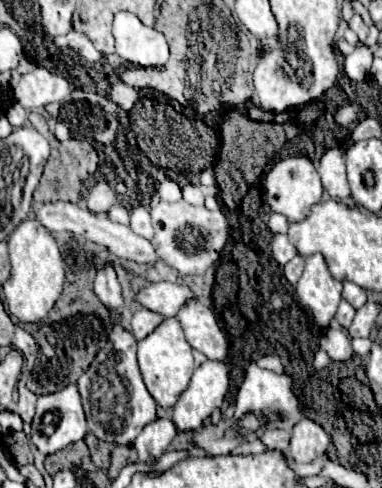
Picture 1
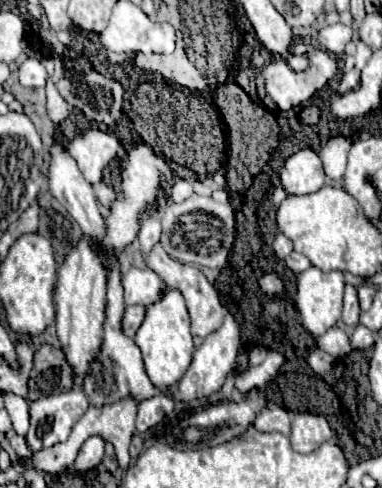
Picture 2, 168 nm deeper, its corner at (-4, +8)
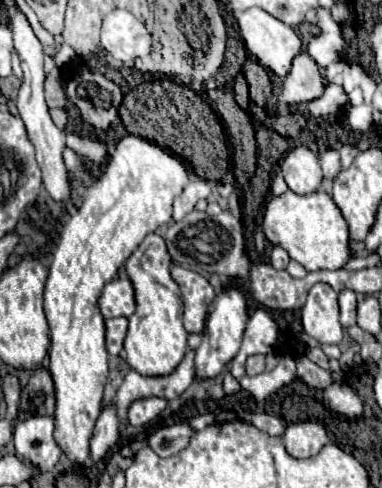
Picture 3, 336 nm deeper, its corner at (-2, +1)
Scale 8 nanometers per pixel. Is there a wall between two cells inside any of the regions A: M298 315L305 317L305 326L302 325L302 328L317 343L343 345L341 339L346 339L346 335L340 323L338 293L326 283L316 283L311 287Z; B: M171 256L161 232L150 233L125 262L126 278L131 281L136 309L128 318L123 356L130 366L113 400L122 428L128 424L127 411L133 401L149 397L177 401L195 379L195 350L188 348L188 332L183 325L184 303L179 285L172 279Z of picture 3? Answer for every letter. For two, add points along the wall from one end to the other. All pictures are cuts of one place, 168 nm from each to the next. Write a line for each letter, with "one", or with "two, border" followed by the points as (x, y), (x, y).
A: one
B: two, border (188, 348), (175, 368), (168, 374), (145, 375), (132, 367), (130, 368)

